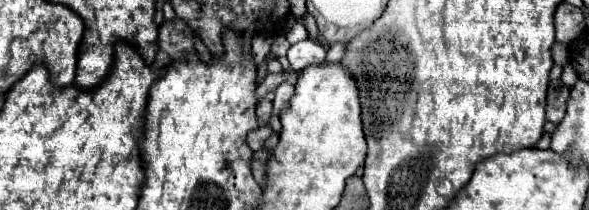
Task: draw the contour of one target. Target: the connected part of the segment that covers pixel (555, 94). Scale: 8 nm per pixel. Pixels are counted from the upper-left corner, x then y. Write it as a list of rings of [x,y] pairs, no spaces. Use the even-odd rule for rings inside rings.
[[[553,84],[549,94],[547,94],[547,120],[549,122],[561,122],[567,110],[567,98],[569,98],[569,88],[563,84]]]

